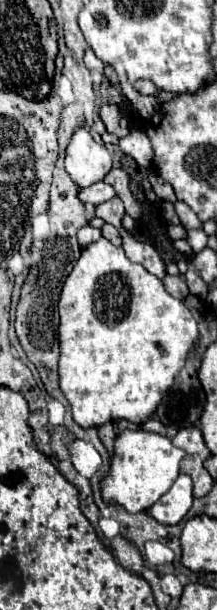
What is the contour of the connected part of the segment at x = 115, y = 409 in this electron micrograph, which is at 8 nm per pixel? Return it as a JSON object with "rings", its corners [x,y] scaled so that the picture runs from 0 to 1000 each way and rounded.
{"rings":[[[493,390],[410,400],[318,449],[272,489],[272,626],[281,643],[336,672],[336,689],[373,702],[456,702],[484,692],[594,689],[622,695],[677,692],[751,646],[797,633],[816,610],[843,603],[871,574],[889,570],[917,541],[871,505],[797,489],[751,462],[677,446],[650,433],[604,430],[567,407],[521,403]]]}

